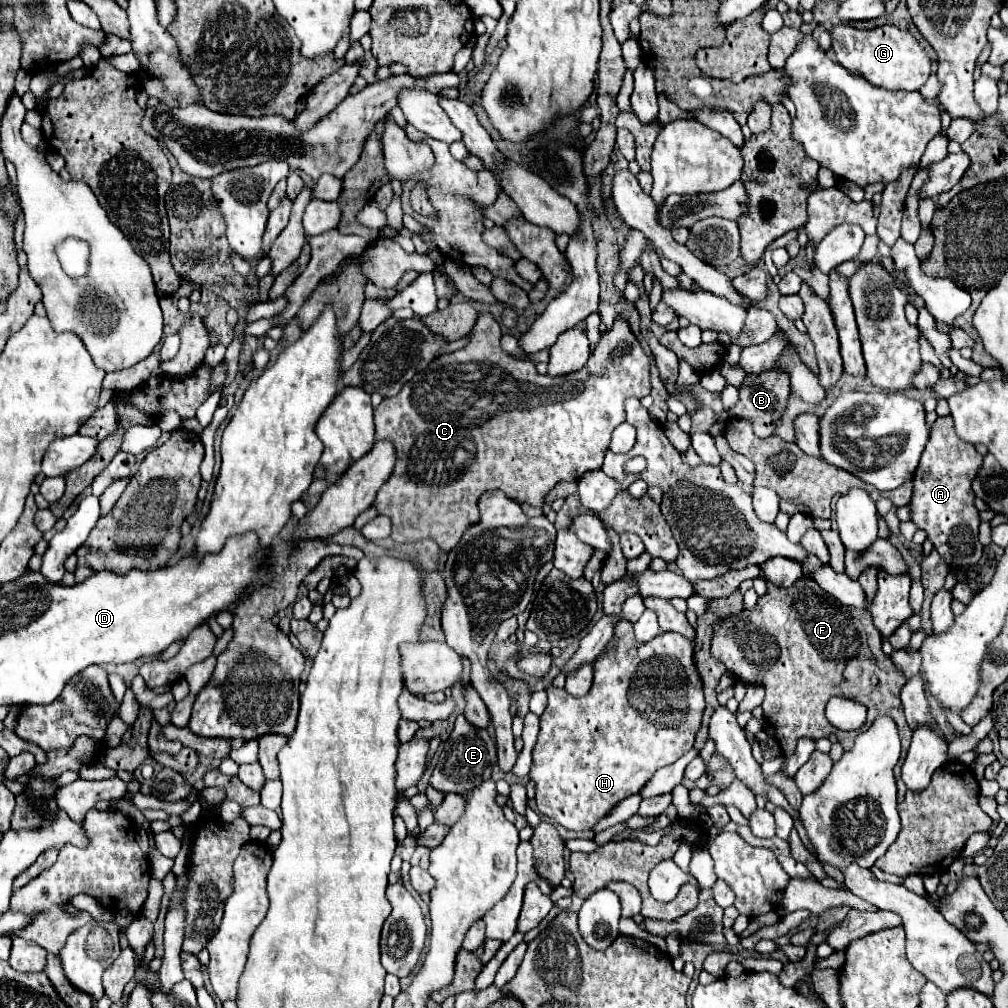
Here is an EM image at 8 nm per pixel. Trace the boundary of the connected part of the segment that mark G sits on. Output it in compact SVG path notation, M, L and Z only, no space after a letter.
M838 24L832 28L832 48L838 62L846 70L860 72L864 80L872 86L884 90L918 90L930 76L930 58L920 48L910 32L896 26L880 26L874 30L858 30L848 24Z

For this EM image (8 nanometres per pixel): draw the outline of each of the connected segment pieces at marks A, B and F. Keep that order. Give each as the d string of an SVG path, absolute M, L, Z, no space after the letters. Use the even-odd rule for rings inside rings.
M938 418L914 474L910 508L912 522L928 534L928 540L948 564L974 566L984 554L984 546L978 542L980 518L972 492L972 480L976 478L980 466L982 456L976 452L974 444L958 438L952 418Z
M778 366L758 374L758 380L750 380L750 374L746 374L738 392L740 392L740 398L726 412L728 418L746 418L748 422L752 422L754 434L758 434L760 438L770 436L772 430L774 430L774 424L780 420L780 416L786 408L786 400L788 400L788 394L790 394L790 376L784 370L778 370Z
M800 578L800 580L794 582L790 588L774 586L772 582L766 582L766 586L768 586L766 594L758 598L758 604L756 604L754 610L742 610L740 614L726 618L722 624L718 624L718 626L714 628L716 634L714 634L712 650L710 650L710 652L712 652L712 658L718 658L720 662L724 662L726 668L728 668L734 676L744 678L746 682L758 682L758 684L764 686L766 698L764 698L764 702L762 702L762 710L764 710L766 720L774 726L774 736L776 736L776 740L778 740L782 752L784 752L786 756L792 756L794 750L796 750L796 740L800 740L800 738L804 738L804 736L806 736L806 738L812 738L812 740L818 740L818 738L826 738L828 734L836 734L836 738L838 738L838 742L844 746L844 750L850 750L852 744L854 744L854 738L862 731L868 730L872 722L874 722L874 718L886 714L886 716L890 716L890 718L898 724L900 740L902 740L902 756L906 756L908 746L910 746L910 738L912 738L912 730L910 730L910 726L908 726L906 720L904 720L904 712L902 712L902 704L900 704L900 690L902 690L902 686L906 684L906 678L904 678L904 674L894 666L894 662L892 662L886 654L882 654L882 636L880 636L878 628L876 628L874 622L872 622L872 614L866 612L866 610L856 610L856 608L850 608L850 606L842 606L836 598L830 598L830 594L826 594L812 578ZM832 696L844 696L844 698L856 700L856 702L860 702L860 704L864 704L864 706L868 708L868 719L860 730L850 732L838 730L838 728L834 728L834 726L826 720L824 708L826 708L826 702L828 702Z

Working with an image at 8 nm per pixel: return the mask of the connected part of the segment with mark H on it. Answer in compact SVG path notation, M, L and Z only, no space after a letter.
M618 624L618 646L612 654L596 660L594 682L586 696L574 698L566 690L550 686L548 706L540 716L540 734L534 746L530 780L536 782L538 812L568 830L590 830L620 800L638 794L660 770L682 758L694 746L694 736L704 714L702 680L692 664L694 640L664 632L654 640L632 648L632 626Z

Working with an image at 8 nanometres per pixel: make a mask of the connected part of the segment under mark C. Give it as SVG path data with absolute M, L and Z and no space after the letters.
M480 314L476 326L472 328L470 334L470 342L466 348L438 356L434 362L430 362L430 366L422 372L418 372L410 382L406 382L406 386L394 396L394 398L384 398L382 404L374 408L374 423L376 428L376 438L388 438L394 442L396 452L398 452L398 460L394 466L392 476L388 478L388 482L382 484L382 488L378 490L374 508L378 514L384 514L392 520L392 528L396 538L392 538L398 544L406 544L406 542L414 542L414 540L422 540L422 538L434 538L438 542L438 546L444 552L450 552L462 538L464 530L474 524L478 520L478 498L486 492L486 490L502 490L508 492L510 498L514 498L516 502L526 502L530 506L544 506L544 498L546 494L558 484L558 482L572 482L578 480L584 472L590 470L600 470L602 468L602 460L604 460L604 450L610 444L612 438L612 430L622 424L626 420L626 412L624 412L624 402L626 398L636 396L638 400L650 394L650 360L644 354L640 342L636 340L634 332L630 330L630 324L620 318L614 322L614 326L604 332L600 336L600 342L596 344L594 352L590 354L590 360L584 364L584 368L564 374L564 376L540 376L534 368L532 362L520 362L510 358L506 352L502 352L500 348L500 324L494 320L492 314Z

